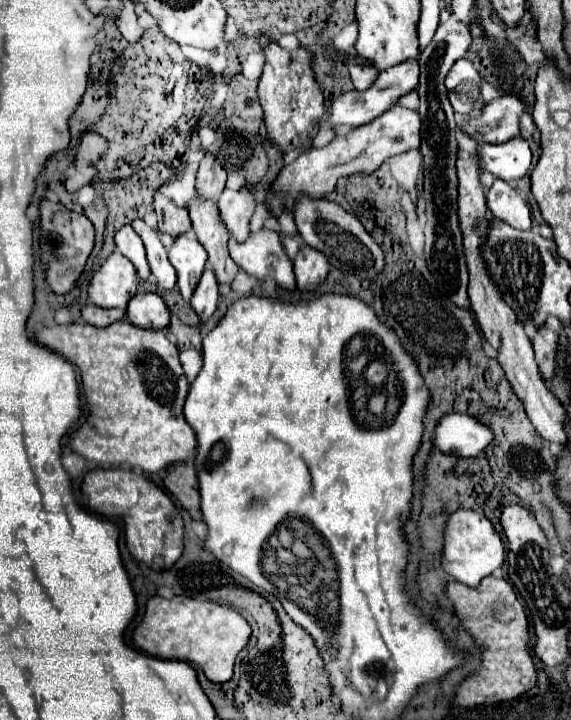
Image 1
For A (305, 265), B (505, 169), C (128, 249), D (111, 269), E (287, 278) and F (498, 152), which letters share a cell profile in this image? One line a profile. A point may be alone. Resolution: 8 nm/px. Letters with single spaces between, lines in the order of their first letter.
A
B F
C
D
E

